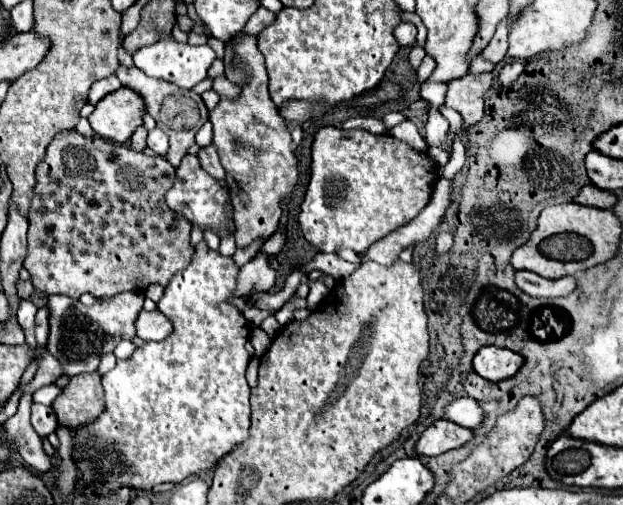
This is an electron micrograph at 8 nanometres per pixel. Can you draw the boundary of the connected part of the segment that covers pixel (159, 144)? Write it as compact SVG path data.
M154 127L150 133L148 133L148 147L158 153L160 157L166 157L168 153L168 135L164 129L160 127Z

